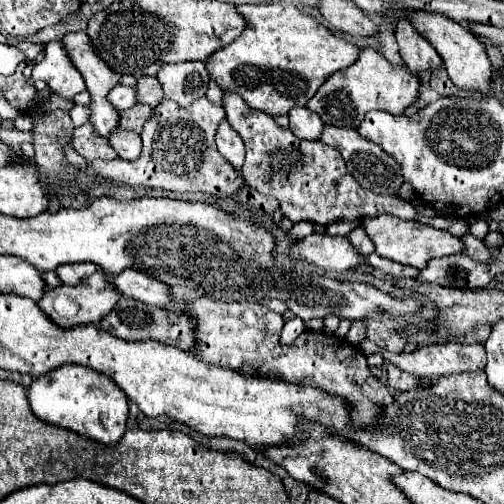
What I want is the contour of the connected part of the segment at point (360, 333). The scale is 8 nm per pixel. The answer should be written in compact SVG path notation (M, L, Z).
M352 321L352 327L350 327L346 339L352 341L352 343L360 343L364 339L364 323L362 321Z

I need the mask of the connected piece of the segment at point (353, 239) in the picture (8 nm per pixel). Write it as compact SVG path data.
M356 227L354 231L348 233L348 241L352 243L352 247L362 255L362 257L368 257L372 251L374 251L374 243L370 241L370 237L364 233L362 227Z

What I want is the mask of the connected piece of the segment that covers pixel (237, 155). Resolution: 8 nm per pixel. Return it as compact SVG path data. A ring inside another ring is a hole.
M222 121L218 131L216 131L216 147L218 153L222 157L226 157L226 161L230 165L234 165L234 169L240 169L244 163L244 143L240 139L240 135L228 125L228 121Z

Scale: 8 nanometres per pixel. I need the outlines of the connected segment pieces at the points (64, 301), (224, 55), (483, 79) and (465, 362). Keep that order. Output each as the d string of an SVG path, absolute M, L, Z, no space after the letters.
M98 269L92 277L88 277L86 281L82 281L80 285L64 285L60 283L58 287L54 289L46 289L44 291L44 297L38 301L38 307L62 329L72 329L72 327L80 327L80 325L98 325L102 317L106 317L112 307L116 305L118 301L118 291L108 285L104 281L104 271Z
M292 1L258 3L258 5L236 5L236 11L244 17L246 27L244 27L244 31L242 31L242 35L240 35L238 39L234 39L232 43L228 43L228 45L220 47L218 51L214 51L214 53L206 59L206 71L208 71L210 79L212 79L212 81L216 81L216 83L218 83L218 87L220 87L224 93L236 93L236 95L240 95L240 97L246 101L246 105L248 105L250 109L264 111L264 113L268 113L268 115L272 115L272 117L276 117L276 115L288 115L288 111L290 111L292 107L296 107L296 105L302 105L302 107L304 107L304 105L310 101L310 97L318 91L318 87L320 87L320 85L322 85L322 83L324 83L324 81L332 75L332 73L336 73L336 71L340 71L340 69L346 69L348 65L352 65L352 63L358 59L358 51L360 51L360 49L358 49L356 45L352 45L352 43L348 43L348 41L344 41L344 39L334 37L330 29L322 27L322 25L320 25L314 17L310 17L310 15L302 13L300 9L296 9Z
M396 5L388 7L388 11L382 15L384 23L394 29L396 23L400 19L408 19L408 23L412 23L418 33L438 51L438 55L444 61L444 67L448 71L448 77L452 79L452 83L460 89L472 91L476 95L490 95L492 91L492 81L494 81L494 69L492 63L486 55L486 49L482 47L482 43L468 31L464 29L458 21L452 21L450 17L444 17L442 13L428 13L428 11L412 11L412 9L400 9Z
M436 343L418 347L412 353L386 353L384 357L396 367L416 377L440 377L462 371L478 371L486 365L484 345L462 345L462 343Z

